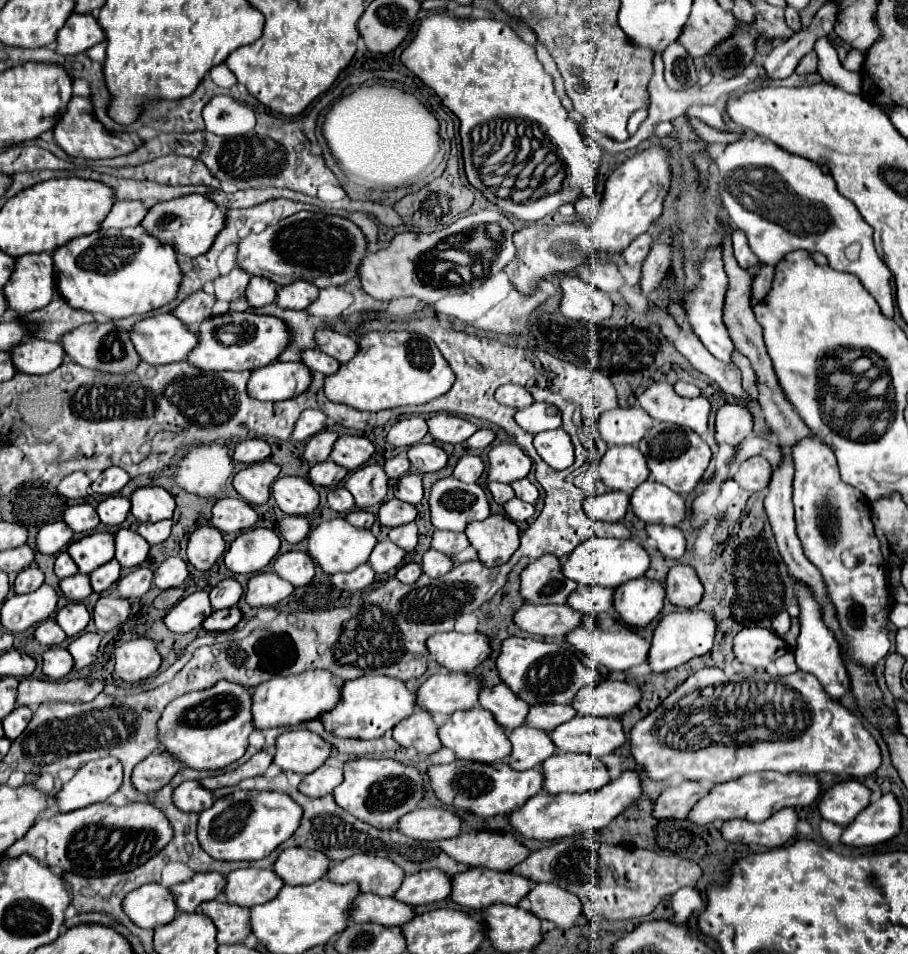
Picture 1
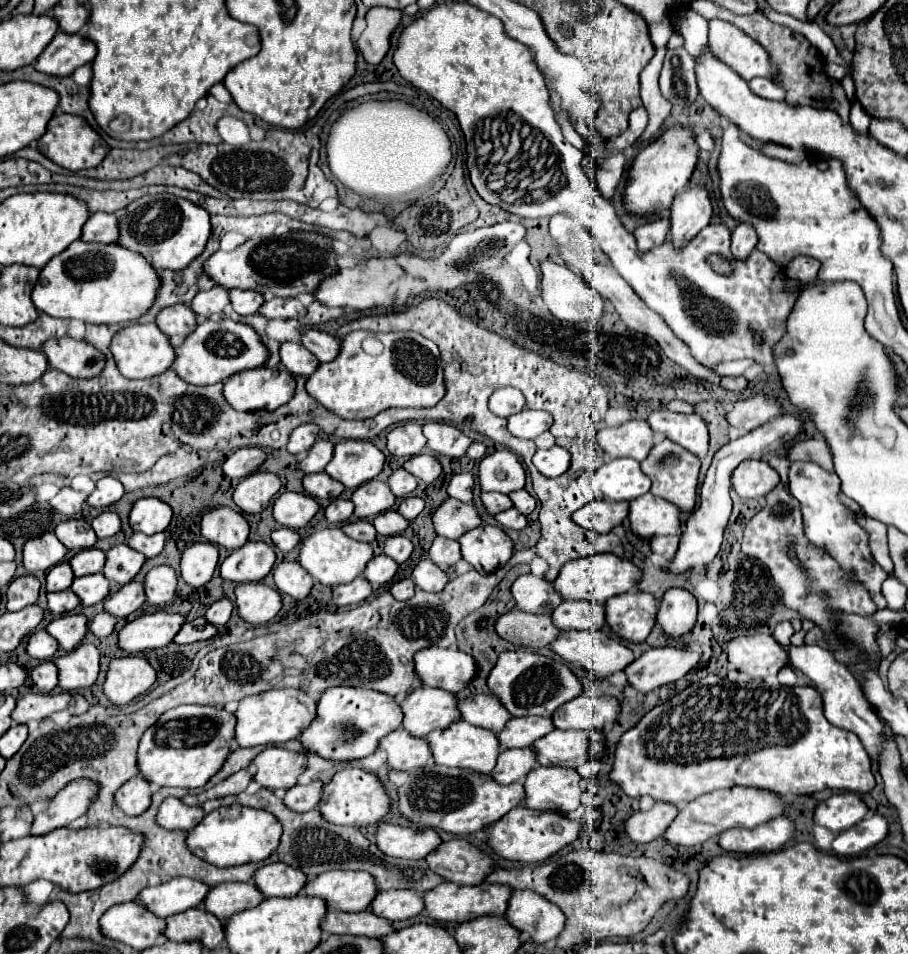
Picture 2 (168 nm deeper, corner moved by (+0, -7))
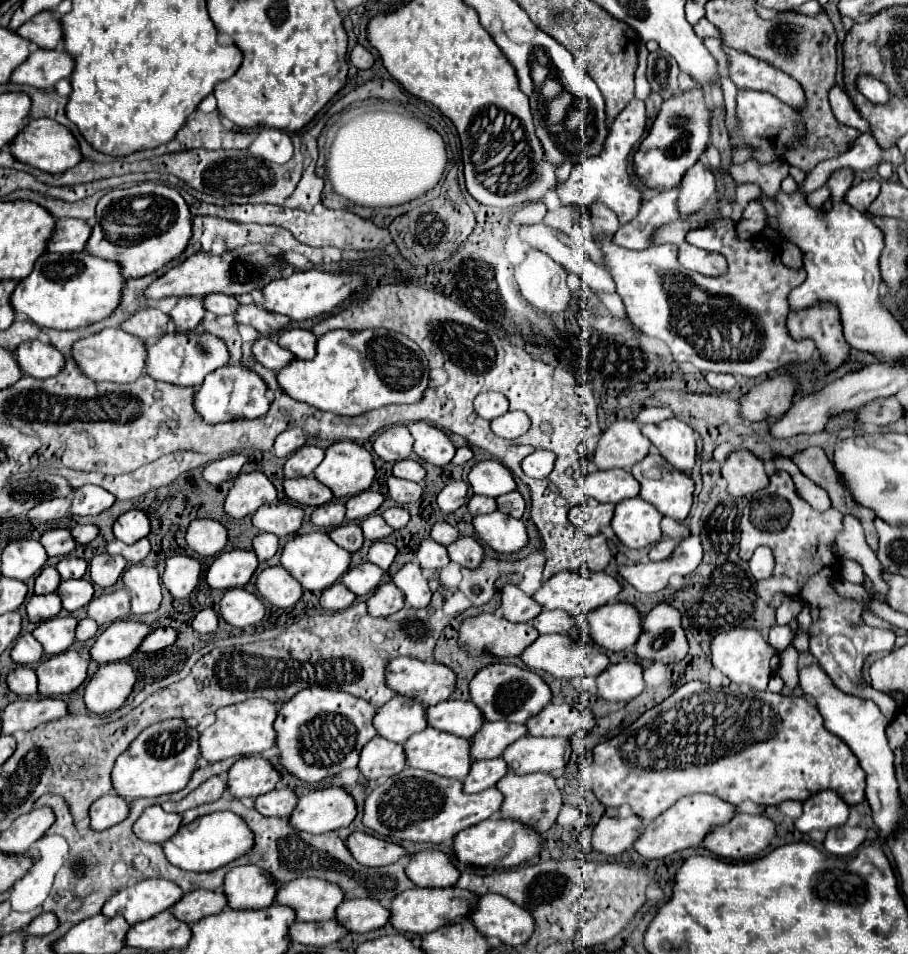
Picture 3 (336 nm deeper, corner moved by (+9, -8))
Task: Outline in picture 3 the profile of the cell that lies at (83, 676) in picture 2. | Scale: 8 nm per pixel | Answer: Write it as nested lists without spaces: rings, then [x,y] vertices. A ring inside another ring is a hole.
[[[68,649],[60,655],[54,655],[42,661],[36,669],[38,673],[38,691],[44,697],[56,697],[72,693],[78,685],[84,683],[88,669],[88,659],[78,651]]]

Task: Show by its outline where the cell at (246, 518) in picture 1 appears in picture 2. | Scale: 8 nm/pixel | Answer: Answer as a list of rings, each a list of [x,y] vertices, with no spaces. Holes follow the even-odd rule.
[[[215,508],[203,514],[201,536],[211,544],[235,550],[247,542],[249,524],[233,508]]]

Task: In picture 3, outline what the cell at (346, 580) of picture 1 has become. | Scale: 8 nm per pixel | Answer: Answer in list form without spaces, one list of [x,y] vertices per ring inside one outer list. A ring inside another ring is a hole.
[[[334,583],[332,587],[328,587],[322,597],[320,597],[320,605],[326,609],[326,611],[340,611],[340,609],[346,609],[350,607],[352,603],[356,601],[356,595],[344,587],[344,583]]]

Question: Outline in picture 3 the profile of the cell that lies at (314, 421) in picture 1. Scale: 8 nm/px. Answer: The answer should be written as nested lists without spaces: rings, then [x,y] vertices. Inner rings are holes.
[[[288,429],[284,433],[280,433],[276,437],[276,443],[274,443],[274,455],[276,457],[288,457],[290,453],[294,453],[296,449],[300,449],[302,445],[306,443],[306,435],[302,429]]]

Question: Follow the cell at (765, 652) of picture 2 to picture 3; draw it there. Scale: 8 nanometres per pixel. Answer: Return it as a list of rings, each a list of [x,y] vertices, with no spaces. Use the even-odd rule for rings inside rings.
[[[732,629],[732,631],[720,633],[712,639],[710,651],[712,651],[712,665],[720,669],[726,677],[730,677],[734,683],[740,683],[740,685],[744,683],[758,691],[764,691],[768,687],[768,681],[774,673],[774,665],[772,665],[774,651],[756,629]]]

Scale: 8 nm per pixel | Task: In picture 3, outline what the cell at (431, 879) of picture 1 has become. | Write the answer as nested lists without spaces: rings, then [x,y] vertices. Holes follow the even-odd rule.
[[[346,899],[336,911],[336,919],[352,933],[366,933],[390,921],[388,909],[374,899]]]

